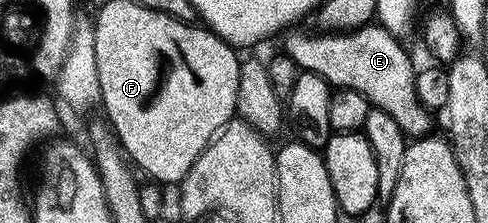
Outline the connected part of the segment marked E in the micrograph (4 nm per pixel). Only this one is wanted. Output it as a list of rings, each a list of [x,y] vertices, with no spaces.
[[[371,24],[359,30],[314,34],[305,34],[298,29],[302,28],[291,29],[281,39],[281,49],[289,58],[296,60],[299,71],[320,76],[339,90],[360,92],[360,96],[367,98],[373,109],[388,112],[388,116],[400,124],[407,139],[413,140],[431,133],[431,111],[422,106],[416,96],[416,66],[410,63],[405,48],[400,44],[402,42],[385,27]]]

